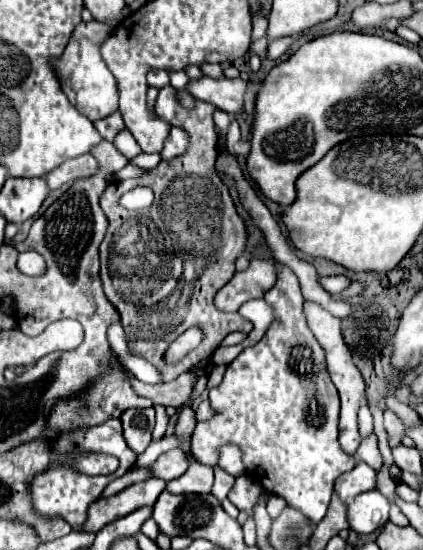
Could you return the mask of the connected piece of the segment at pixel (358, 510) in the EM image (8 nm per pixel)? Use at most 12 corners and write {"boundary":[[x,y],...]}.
{"boundary":[[366,491],[348,505],[356,533],[386,525],[390,501]]}

